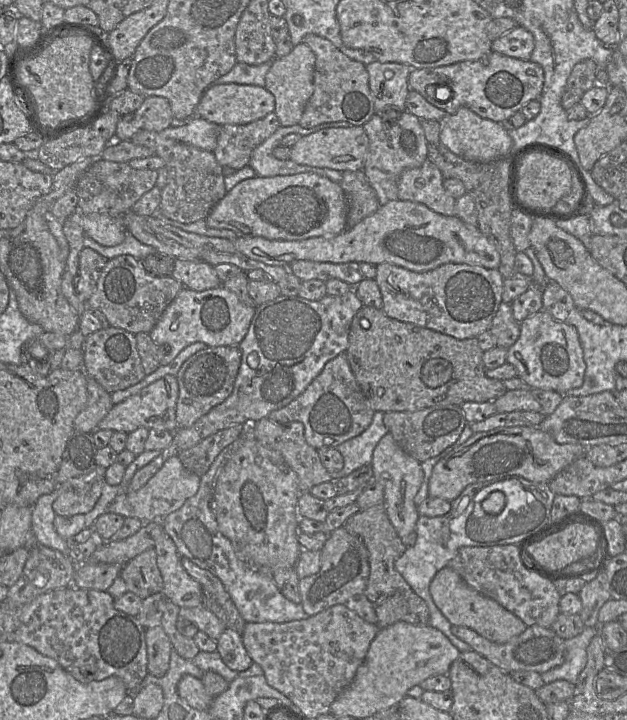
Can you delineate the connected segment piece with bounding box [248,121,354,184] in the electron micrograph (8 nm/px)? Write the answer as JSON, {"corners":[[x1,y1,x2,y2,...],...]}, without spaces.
{"corners":[[344,121,323,123,313,128,303,128,299,124,280,126,268,139,254,149,248,165,254,169,257,176,261,177,310,172,327,177,331,181,340,184,343,178,343,173,341,171,298,164,291,159,279,160,275,157,273,151,276,147,281,145,283,137,291,133,297,133,303,137,324,128,349,128,352,126,354,125]]}

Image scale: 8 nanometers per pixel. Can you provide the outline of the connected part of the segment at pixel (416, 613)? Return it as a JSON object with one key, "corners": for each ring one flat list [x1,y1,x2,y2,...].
{"corners":[[379,503,360,510,350,516,343,527,350,534,361,538,369,552,370,573,365,594,376,612,376,625,379,629,399,621,417,626,429,625,429,609,426,602,412,590,395,569,395,561,403,555,407,547,403,544,402,539,390,522,385,505]]}

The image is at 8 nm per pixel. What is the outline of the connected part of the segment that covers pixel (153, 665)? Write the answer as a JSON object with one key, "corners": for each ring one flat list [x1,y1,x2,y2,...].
{"corners":[[162,625,145,630,148,672,155,677,164,676,170,664,172,643]]}

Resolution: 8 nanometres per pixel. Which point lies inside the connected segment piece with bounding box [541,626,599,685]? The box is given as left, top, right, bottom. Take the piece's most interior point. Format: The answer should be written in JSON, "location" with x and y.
{"location":[575,660]}

